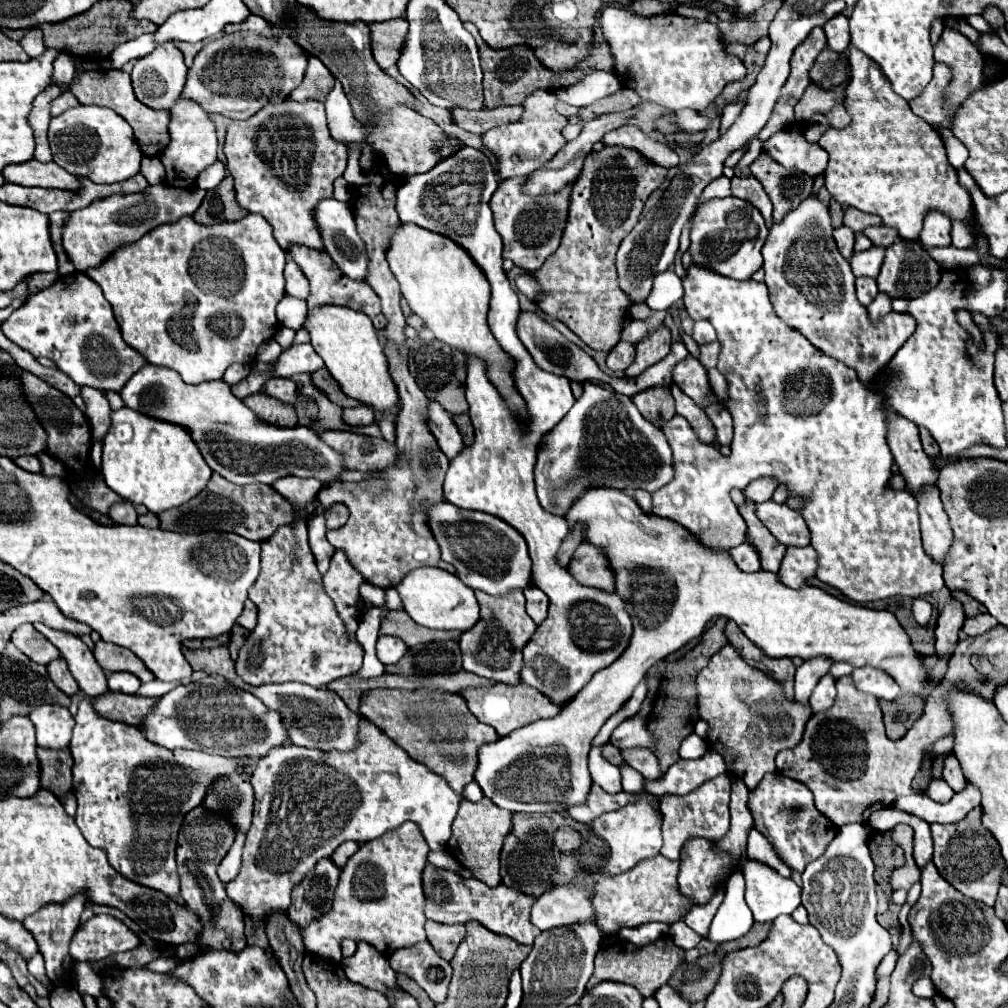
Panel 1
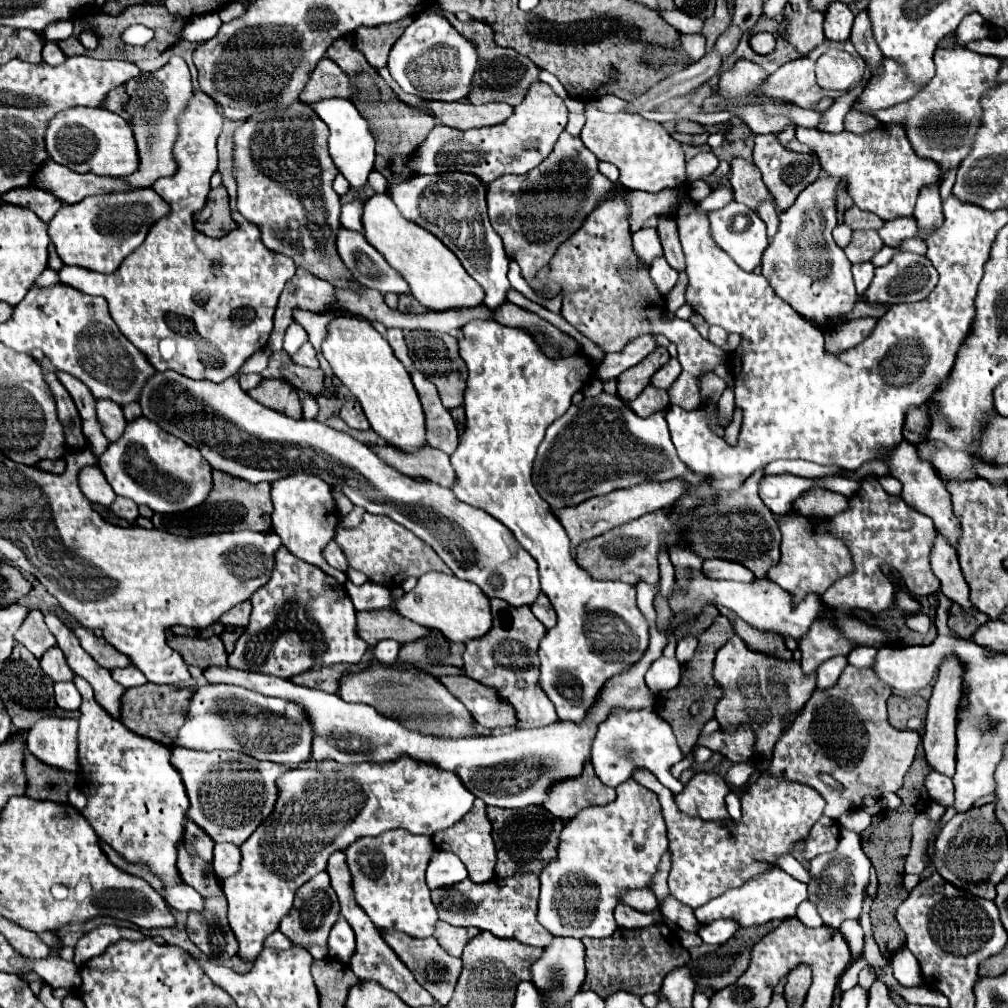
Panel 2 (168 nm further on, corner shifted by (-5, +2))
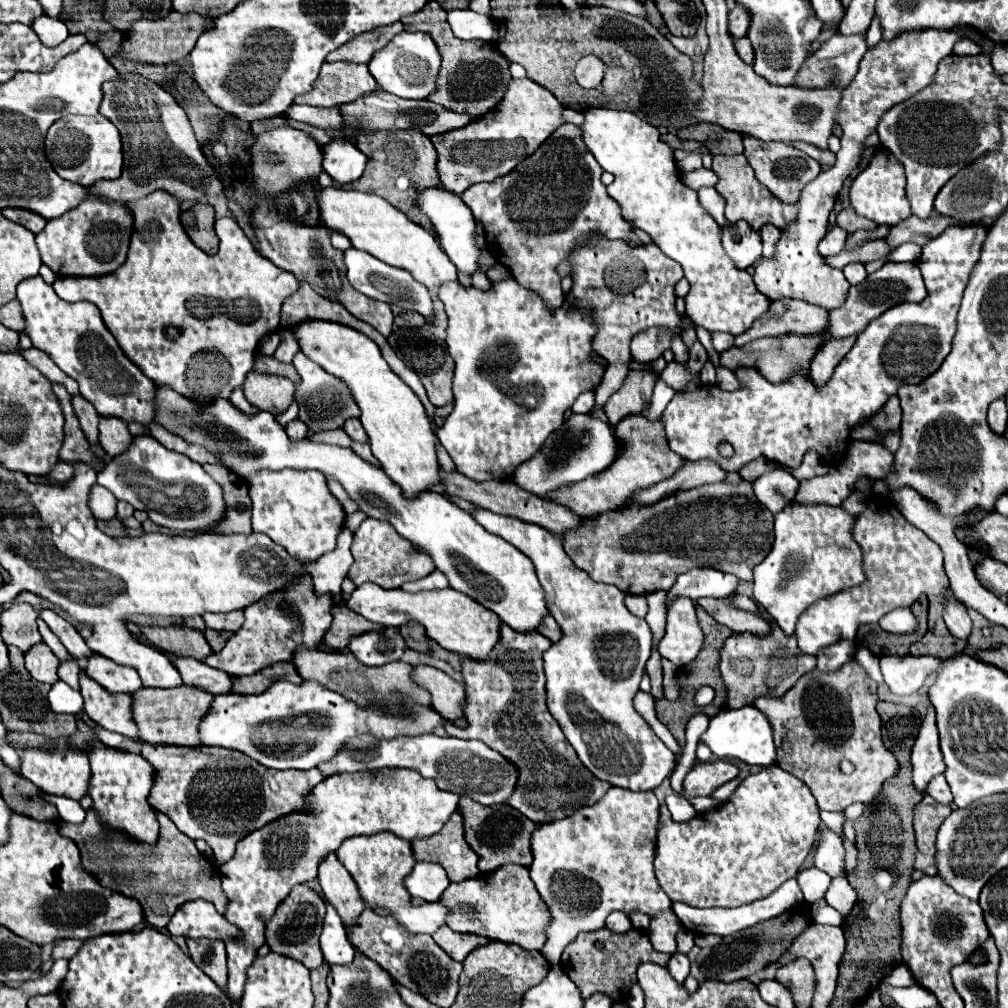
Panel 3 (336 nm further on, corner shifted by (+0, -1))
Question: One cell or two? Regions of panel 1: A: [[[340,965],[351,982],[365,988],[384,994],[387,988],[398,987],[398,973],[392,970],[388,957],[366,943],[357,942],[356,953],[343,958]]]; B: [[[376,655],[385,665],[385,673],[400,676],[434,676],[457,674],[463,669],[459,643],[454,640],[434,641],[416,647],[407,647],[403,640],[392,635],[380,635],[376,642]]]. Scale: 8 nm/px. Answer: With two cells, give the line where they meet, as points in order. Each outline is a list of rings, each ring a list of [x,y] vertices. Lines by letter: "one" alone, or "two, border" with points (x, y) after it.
A: one
B: two, border (408, 647), (396, 663), (385, 665)

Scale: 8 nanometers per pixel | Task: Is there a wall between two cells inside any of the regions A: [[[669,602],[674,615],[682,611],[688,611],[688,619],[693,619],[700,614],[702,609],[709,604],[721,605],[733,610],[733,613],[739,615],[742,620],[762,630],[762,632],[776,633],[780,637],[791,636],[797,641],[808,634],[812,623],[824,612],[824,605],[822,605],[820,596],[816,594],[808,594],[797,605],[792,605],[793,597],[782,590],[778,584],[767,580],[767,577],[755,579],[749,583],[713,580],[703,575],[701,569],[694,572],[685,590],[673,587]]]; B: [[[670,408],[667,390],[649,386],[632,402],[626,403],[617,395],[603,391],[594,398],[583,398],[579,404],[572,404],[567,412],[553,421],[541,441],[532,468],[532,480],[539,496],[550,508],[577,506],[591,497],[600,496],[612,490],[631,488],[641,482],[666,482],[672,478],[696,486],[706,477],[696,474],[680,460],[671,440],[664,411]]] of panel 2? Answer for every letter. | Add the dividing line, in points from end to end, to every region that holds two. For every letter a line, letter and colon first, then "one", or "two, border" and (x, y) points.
A: one
B: two, border (628, 403), (628, 406), (641, 417), (658, 410), (663, 411)

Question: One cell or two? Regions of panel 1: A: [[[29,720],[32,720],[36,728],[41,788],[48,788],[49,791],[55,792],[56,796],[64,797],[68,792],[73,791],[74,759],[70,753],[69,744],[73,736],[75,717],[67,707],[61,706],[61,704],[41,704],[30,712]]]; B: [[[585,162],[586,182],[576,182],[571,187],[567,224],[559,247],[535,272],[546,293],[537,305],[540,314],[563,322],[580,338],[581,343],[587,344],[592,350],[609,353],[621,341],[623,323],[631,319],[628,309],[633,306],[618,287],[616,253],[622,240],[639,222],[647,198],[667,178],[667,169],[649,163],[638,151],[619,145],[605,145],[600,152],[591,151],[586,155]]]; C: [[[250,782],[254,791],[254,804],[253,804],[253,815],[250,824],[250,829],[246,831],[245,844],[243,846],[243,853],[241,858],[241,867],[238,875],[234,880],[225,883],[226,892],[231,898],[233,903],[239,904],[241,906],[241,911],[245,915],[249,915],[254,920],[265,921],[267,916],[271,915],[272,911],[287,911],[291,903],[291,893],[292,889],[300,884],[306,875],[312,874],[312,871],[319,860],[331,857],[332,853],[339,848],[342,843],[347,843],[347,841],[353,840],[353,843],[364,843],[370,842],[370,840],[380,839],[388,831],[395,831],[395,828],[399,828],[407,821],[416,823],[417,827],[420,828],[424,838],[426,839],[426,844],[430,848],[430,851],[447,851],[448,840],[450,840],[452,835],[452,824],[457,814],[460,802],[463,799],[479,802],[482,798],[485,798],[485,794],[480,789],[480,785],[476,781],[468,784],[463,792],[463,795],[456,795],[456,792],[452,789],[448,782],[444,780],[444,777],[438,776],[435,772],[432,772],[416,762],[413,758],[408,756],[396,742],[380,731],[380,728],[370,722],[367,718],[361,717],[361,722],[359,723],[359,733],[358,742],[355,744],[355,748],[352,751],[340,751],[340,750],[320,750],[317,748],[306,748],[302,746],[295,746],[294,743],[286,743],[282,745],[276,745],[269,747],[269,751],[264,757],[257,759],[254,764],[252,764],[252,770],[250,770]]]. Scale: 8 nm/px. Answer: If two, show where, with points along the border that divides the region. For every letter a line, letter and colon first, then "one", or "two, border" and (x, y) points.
A: two, border (39, 747), (54, 748), (68, 747)
B: one
C: one

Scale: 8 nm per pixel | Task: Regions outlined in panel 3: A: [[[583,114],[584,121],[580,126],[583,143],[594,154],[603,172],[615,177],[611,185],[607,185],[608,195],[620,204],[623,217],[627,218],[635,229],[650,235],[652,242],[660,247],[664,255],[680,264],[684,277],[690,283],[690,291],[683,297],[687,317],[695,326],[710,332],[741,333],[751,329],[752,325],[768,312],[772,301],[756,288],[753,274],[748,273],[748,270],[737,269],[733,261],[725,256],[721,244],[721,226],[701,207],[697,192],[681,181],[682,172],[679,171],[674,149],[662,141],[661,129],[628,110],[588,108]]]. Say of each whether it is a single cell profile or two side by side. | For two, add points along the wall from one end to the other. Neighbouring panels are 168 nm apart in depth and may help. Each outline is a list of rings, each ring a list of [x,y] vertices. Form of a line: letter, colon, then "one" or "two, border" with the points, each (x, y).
A: one

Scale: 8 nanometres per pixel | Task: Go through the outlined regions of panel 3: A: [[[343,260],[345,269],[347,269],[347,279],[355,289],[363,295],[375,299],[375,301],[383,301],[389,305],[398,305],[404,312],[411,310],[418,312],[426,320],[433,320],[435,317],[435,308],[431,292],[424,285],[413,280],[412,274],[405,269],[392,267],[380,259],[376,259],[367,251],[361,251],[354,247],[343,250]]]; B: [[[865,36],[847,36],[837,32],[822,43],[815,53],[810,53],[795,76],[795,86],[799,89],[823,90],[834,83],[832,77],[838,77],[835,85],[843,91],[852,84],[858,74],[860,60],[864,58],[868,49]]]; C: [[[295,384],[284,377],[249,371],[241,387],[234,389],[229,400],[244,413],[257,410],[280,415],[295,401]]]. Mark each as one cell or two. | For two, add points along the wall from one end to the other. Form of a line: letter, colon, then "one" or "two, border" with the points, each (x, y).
A: one
B: one
C: two, border (241, 387), (244, 398), (256, 410)

